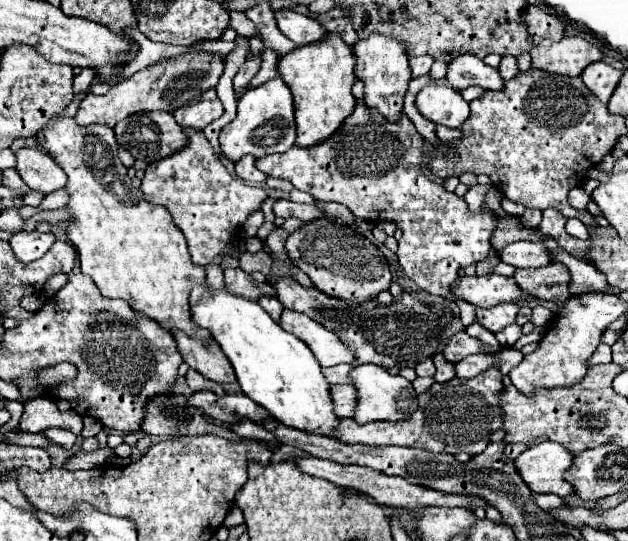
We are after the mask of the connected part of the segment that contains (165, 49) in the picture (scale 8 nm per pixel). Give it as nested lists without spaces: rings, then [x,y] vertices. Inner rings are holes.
[[[138,29],[129,30],[129,36],[131,36],[131,39],[135,40],[135,42],[138,42],[139,46],[141,46],[141,50],[139,50],[139,54],[119,72],[119,78],[129,78],[131,74],[139,72],[141,68],[155,64],[157,60],[171,58],[171,56],[179,56],[179,54],[183,54],[183,52],[189,50],[189,48],[183,48],[183,46],[155,44],[155,42],[151,42],[149,38],[145,38]]]

